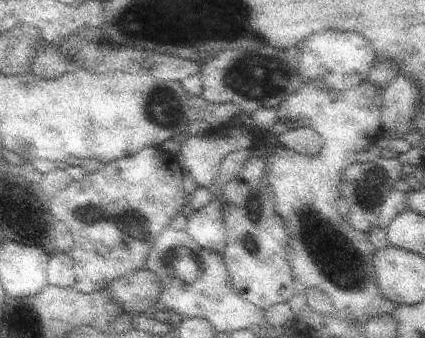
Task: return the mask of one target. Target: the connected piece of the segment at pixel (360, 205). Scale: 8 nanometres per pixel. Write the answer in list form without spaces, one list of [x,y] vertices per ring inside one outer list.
[[[377,156],[368,162],[352,163],[343,172],[340,193],[349,204],[349,214],[345,219],[356,230],[369,233],[372,227],[376,225],[387,194],[393,189],[393,184],[403,177],[403,166],[399,156],[391,158]]]

